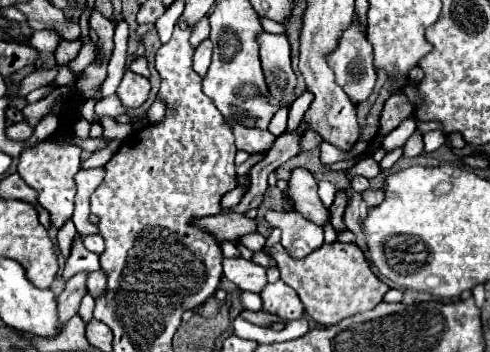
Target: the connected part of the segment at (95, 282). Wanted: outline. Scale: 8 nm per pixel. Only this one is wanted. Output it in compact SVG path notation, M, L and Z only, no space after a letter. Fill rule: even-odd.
M94 271L88 275L88 291L92 293L94 299L104 291L104 287L106 287L106 277L102 271Z

